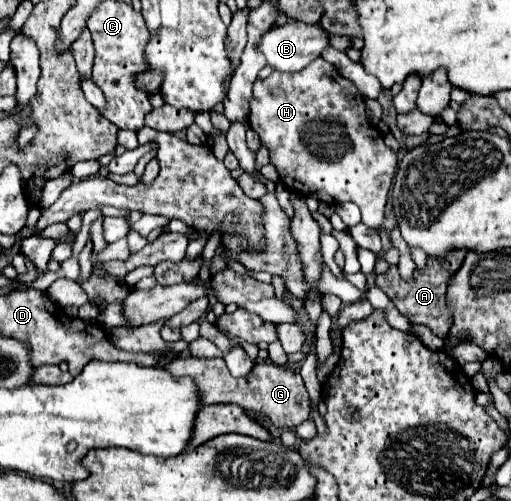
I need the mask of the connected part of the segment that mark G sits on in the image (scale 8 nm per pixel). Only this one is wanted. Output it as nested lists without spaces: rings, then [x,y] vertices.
[[[176,357],[166,365],[172,375],[188,375],[196,381],[202,403],[238,403],[244,409],[254,409],[272,419],[278,427],[298,427],[310,417],[310,397],[302,383],[300,371],[294,365],[274,365],[274,363],[256,363],[246,377],[232,377],[224,359],[198,359],[198,357]]]

